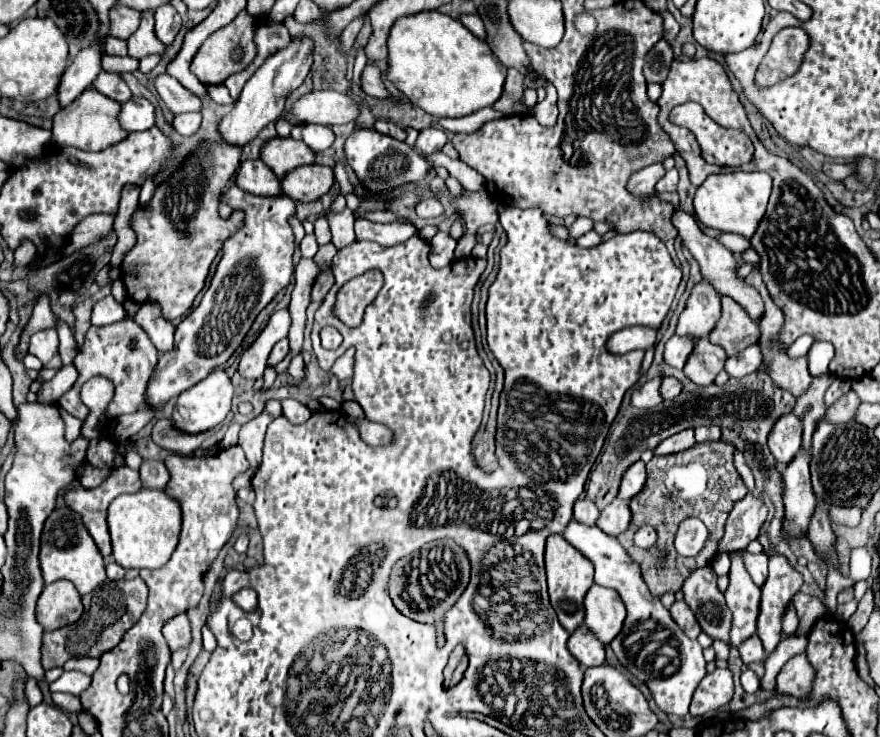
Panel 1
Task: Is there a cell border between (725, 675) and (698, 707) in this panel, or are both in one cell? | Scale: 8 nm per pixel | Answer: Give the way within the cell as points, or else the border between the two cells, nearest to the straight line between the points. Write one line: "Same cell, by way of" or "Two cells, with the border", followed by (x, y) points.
Same cell, by way of (720, 696)

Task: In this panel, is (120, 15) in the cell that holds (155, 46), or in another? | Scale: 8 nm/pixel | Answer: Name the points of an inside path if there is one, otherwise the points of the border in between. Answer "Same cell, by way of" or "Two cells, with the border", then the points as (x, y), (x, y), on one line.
Two cells, with the border (126, 40), (138, 29), (141, 20), (141, 12)

